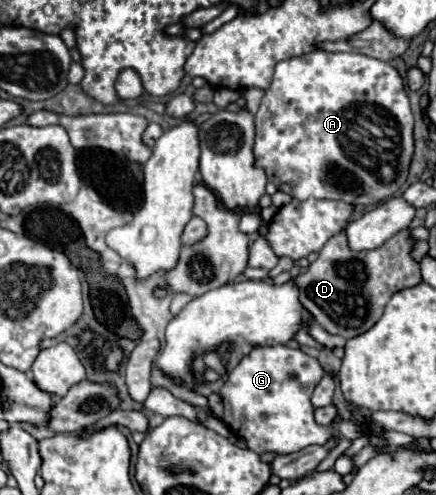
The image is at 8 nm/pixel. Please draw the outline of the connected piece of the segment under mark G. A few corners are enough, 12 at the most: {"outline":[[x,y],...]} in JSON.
{"outline":[[257,346],[219,390],[257,454],[325,444],[309,396],[321,364]]}

